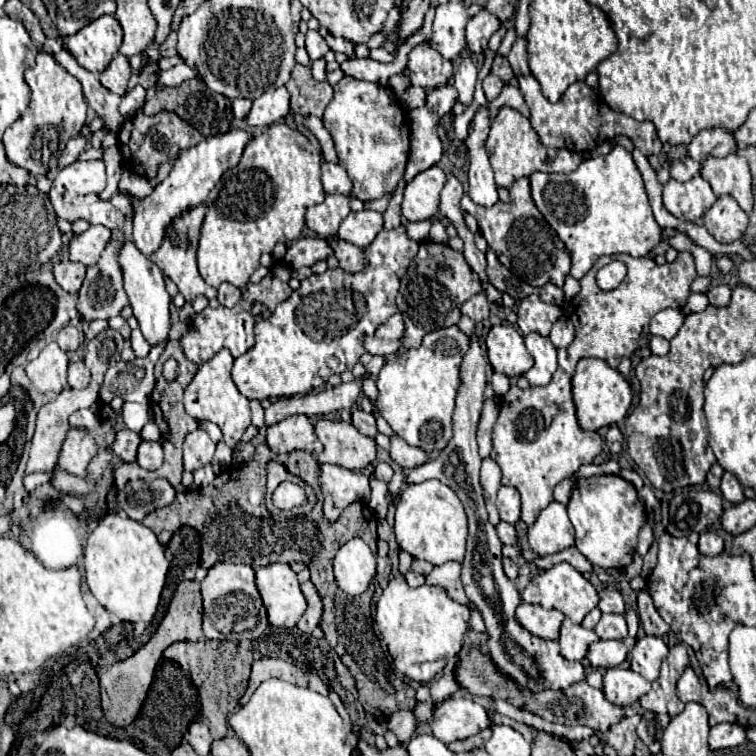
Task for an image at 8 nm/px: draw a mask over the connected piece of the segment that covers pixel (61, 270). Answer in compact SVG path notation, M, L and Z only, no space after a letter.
M60 259L54 263L54 275L56 275L56 281L70 293L78 293L80 291L80 285L84 281L84 275L86 275L86 267L84 263L76 263L76 261L70 261L70 259Z

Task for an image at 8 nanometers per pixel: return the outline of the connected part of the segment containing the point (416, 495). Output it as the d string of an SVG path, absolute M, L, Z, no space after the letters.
M430 479L418 485L408 485L396 503L396 523L394 533L400 549L408 551L412 557L430 561L432 565L442 565L446 561L464 559L468 523L466 511L458 495L438 479Z

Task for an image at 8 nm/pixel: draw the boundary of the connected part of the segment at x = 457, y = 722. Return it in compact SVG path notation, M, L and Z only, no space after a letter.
M468 697L446 699L436 707L430 721L432 735L446 745L456 739L472 737L486 727L490 727L486 709Z

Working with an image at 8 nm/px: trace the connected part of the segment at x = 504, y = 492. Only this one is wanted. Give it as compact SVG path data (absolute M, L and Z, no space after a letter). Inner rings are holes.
M500 487L496 497L496 507L500 511L500 519L506 523L516 523L520 519L520 495L514 487Z

